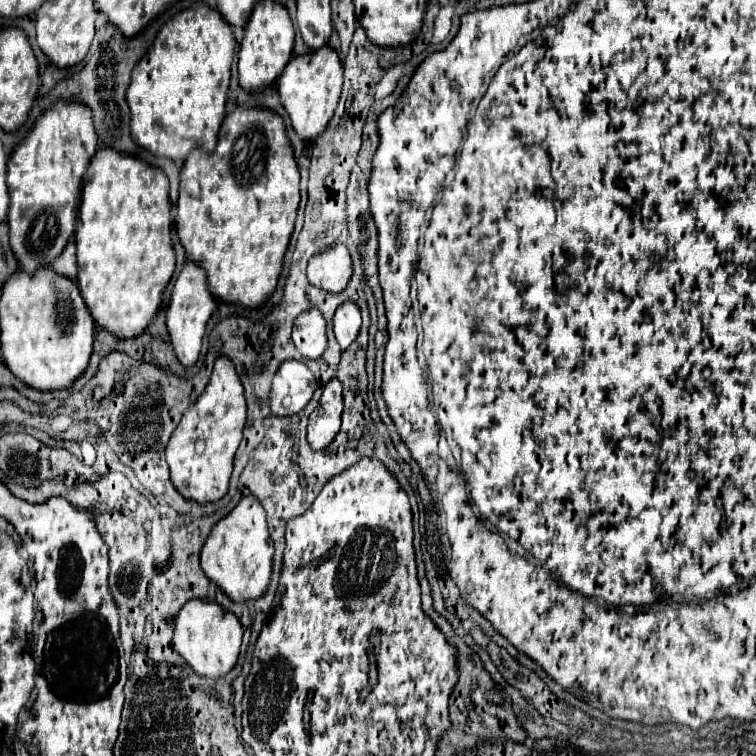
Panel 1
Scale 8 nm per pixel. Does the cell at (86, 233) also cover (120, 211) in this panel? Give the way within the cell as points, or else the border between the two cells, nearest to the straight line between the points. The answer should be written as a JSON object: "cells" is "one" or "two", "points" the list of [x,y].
{"cells":"one","points":[[107,225]]}

